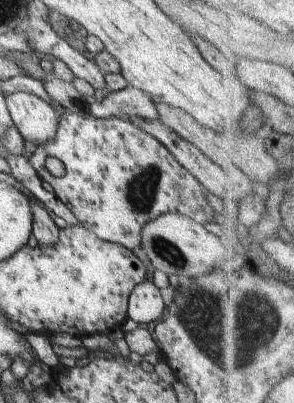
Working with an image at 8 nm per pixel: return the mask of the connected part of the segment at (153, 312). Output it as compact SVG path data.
M146 279L132 290L127 305L127 315L136 323L146 325L162 319L166 307L159 288L154 282Z

